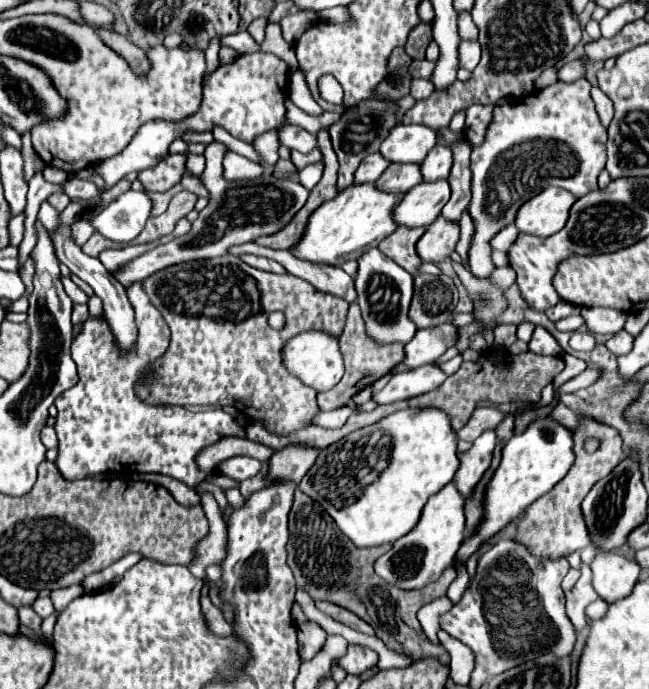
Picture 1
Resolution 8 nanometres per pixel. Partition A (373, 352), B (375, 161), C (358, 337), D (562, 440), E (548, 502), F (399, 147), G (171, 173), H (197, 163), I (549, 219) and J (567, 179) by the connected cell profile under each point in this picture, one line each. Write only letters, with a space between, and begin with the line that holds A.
A C
B
D
E
F
G
H
I
J

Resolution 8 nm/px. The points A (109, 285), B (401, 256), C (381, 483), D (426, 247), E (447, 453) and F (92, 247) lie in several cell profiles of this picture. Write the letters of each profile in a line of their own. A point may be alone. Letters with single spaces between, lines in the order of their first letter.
A
B
C E
D
F

